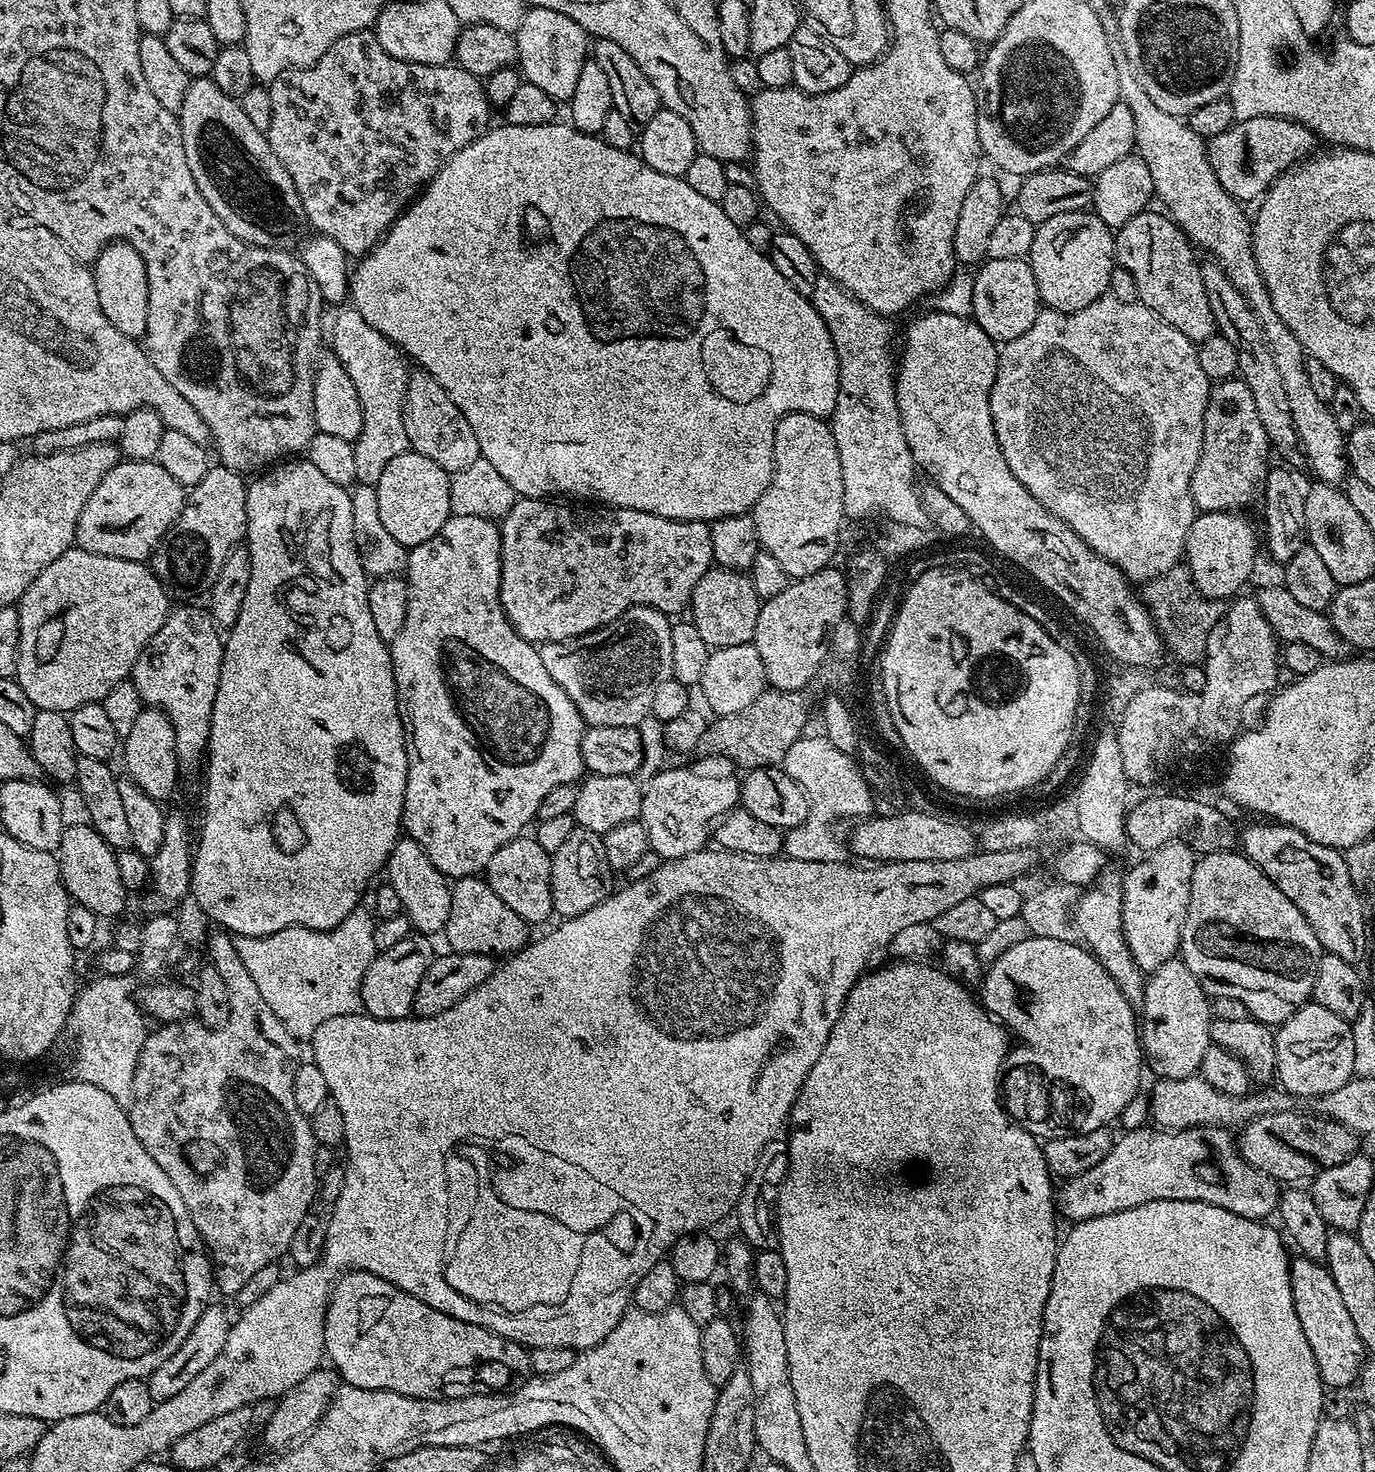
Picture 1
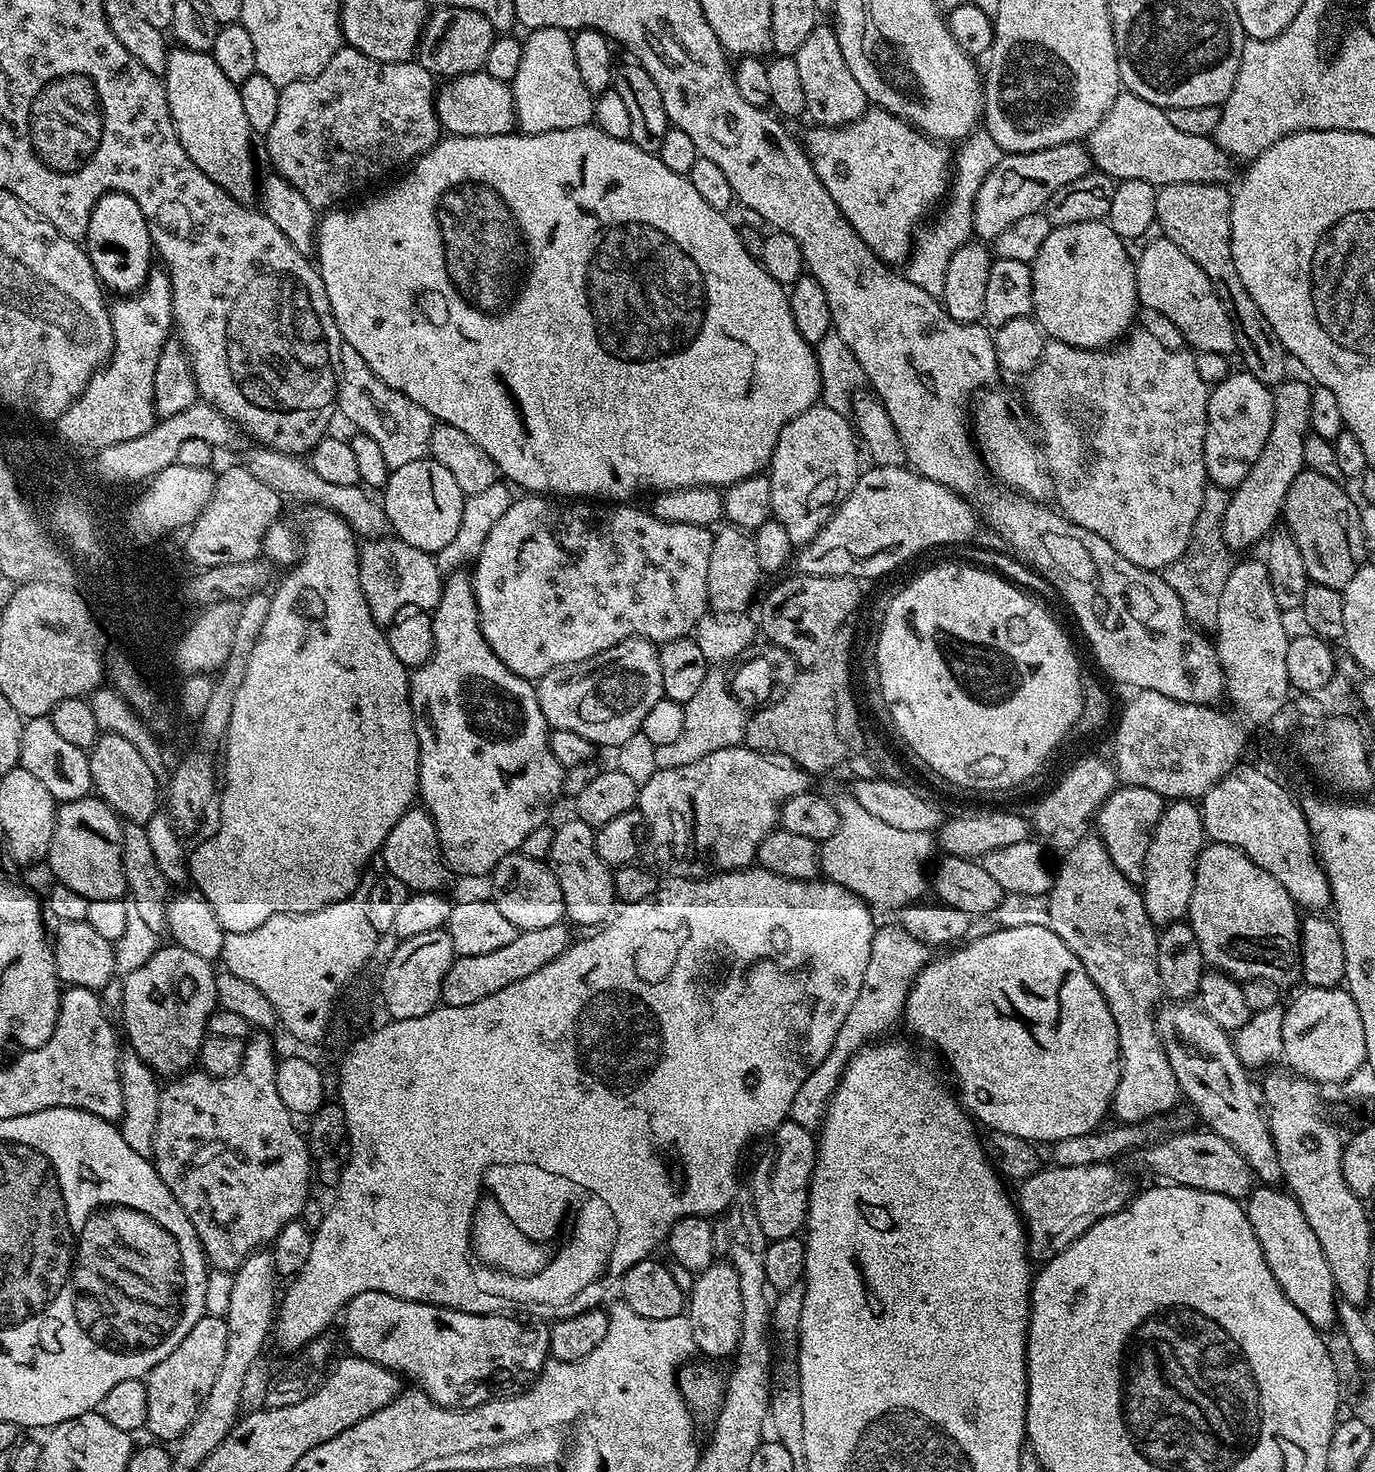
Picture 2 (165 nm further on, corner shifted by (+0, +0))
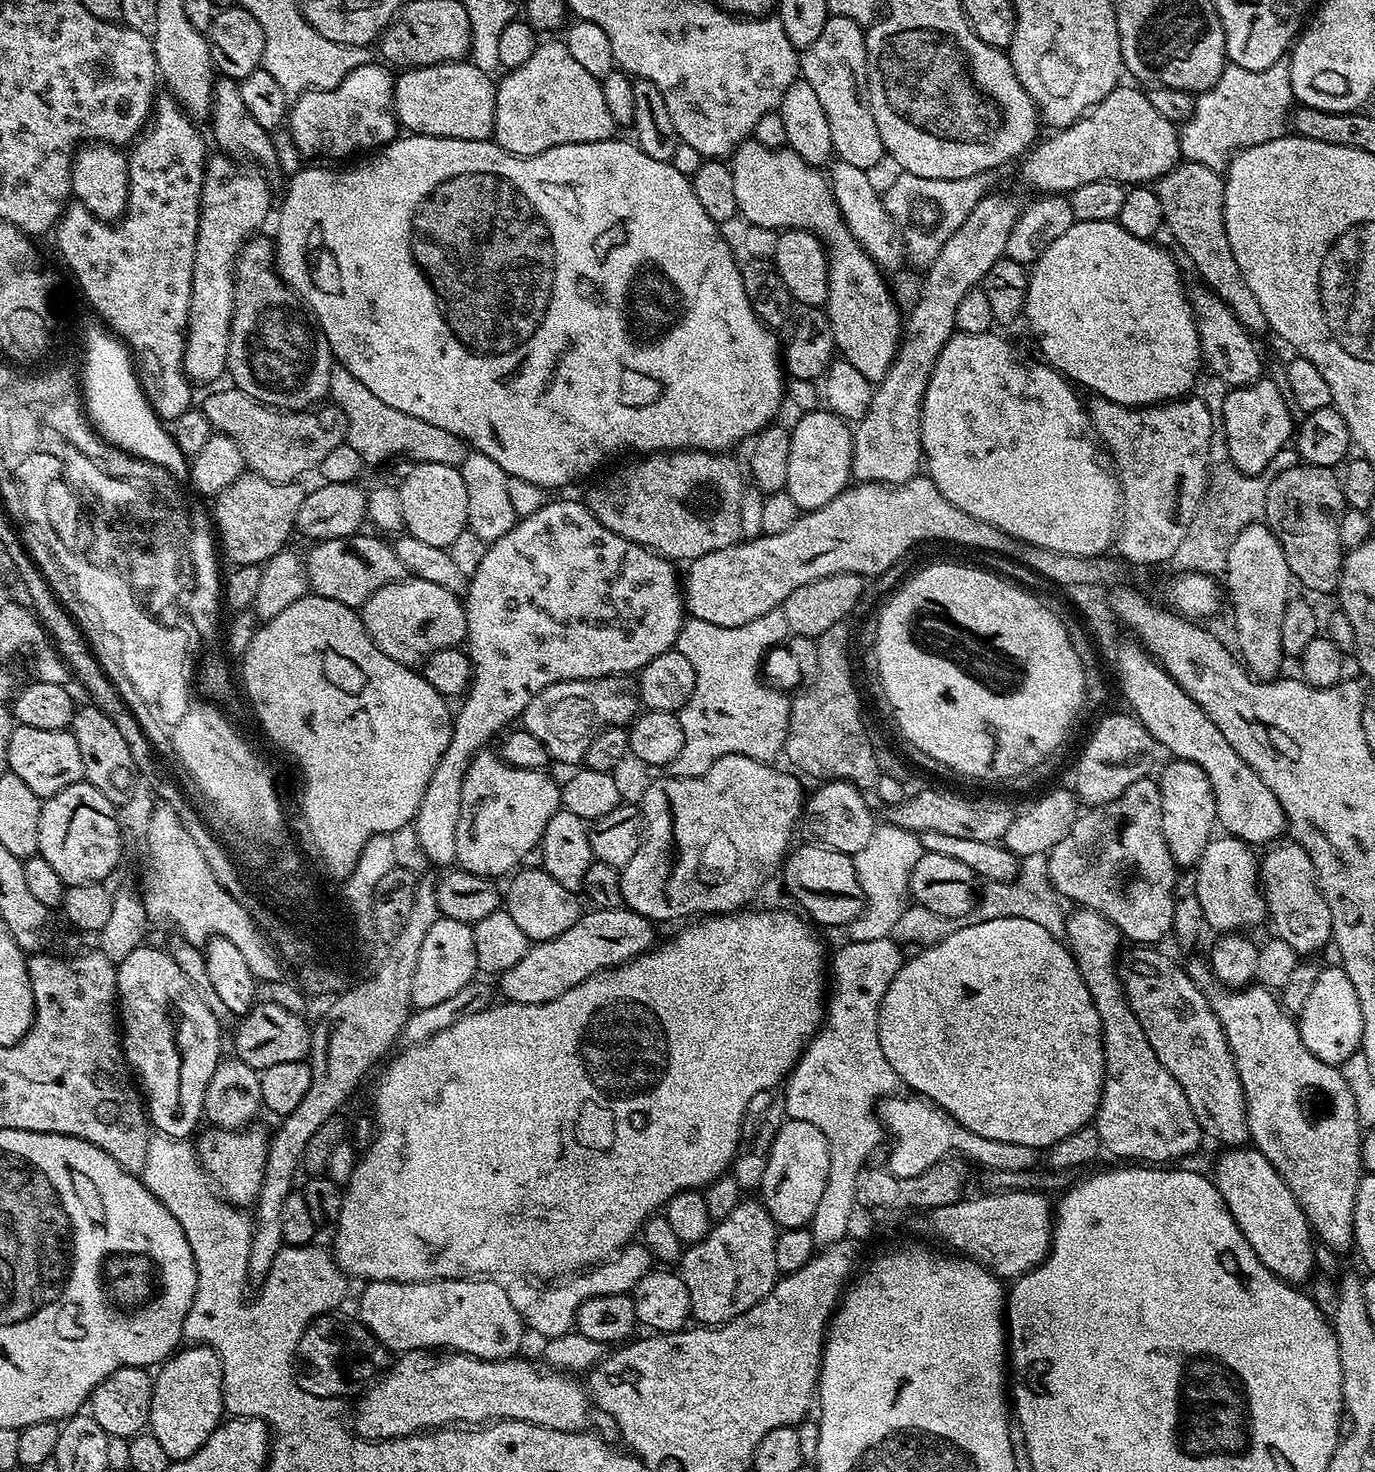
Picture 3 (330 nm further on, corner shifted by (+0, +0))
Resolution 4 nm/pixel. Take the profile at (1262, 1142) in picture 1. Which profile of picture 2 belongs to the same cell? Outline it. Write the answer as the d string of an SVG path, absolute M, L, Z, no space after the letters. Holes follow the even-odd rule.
M1207 1130L1200 1132L1176 1132L1165 1140L1157 1139L1143 1150L1131 1153L1130 1159L1174 1184L1186 1185L1188 1188L1206 1190L1208 1193L1245 1199L1254 1187L1252 1169L1240 1154L1218 1134Z

